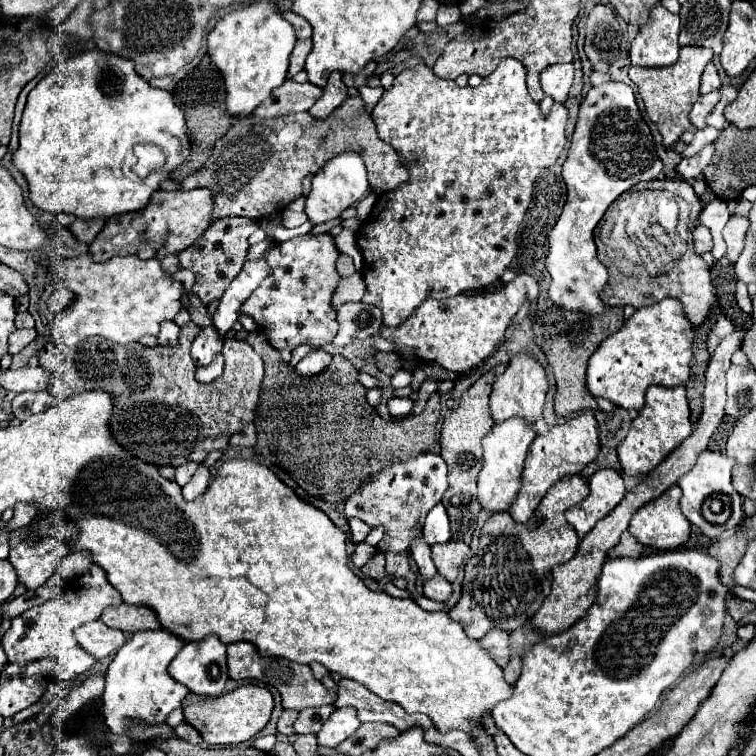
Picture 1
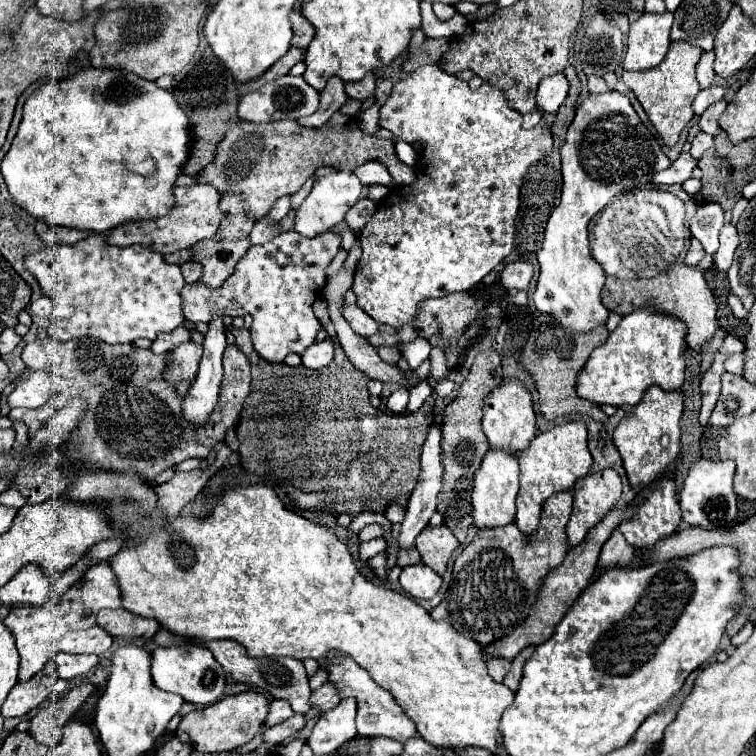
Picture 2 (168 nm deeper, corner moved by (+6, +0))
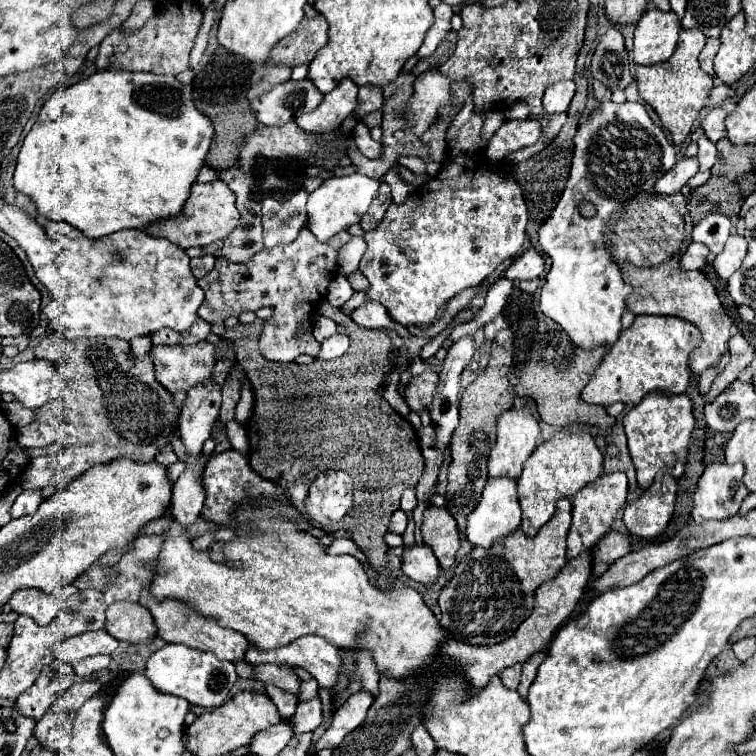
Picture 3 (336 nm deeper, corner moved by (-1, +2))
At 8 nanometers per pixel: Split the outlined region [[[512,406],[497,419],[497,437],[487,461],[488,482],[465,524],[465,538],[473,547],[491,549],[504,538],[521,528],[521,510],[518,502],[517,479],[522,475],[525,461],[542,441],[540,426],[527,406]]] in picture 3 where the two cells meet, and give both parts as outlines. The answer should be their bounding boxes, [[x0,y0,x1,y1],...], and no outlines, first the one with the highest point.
[[487,405,542,480],[465,477,521,549]]

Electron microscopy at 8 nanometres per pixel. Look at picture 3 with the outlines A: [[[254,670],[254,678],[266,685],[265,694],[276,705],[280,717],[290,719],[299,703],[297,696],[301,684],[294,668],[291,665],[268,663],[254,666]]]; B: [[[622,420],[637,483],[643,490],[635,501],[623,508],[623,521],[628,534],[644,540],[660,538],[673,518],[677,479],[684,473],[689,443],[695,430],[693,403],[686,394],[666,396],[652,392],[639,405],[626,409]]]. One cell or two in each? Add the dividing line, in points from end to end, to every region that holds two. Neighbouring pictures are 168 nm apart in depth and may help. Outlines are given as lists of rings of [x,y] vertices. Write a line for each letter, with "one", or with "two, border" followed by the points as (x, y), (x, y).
A: two, border (265, 684), (276, 684), (296, 696)
B: two, border (676, 480), (665, 469), (662, 469), (643, 490)

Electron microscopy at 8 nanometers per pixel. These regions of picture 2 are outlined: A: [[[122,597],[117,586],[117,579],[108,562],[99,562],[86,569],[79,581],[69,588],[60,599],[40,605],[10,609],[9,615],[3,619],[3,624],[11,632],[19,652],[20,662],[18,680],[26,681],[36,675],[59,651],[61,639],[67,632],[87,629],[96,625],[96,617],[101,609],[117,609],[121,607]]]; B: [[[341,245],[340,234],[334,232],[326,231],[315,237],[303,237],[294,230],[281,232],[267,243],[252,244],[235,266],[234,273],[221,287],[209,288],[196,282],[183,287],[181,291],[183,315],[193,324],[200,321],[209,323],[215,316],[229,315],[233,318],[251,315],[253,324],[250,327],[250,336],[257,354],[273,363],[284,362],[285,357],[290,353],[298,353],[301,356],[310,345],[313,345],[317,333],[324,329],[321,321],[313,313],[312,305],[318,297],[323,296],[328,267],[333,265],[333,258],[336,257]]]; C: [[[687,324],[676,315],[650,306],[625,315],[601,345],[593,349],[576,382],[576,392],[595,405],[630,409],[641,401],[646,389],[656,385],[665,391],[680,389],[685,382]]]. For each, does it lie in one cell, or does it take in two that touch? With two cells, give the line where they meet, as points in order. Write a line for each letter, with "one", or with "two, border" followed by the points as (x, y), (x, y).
A: one
B: one
C: one

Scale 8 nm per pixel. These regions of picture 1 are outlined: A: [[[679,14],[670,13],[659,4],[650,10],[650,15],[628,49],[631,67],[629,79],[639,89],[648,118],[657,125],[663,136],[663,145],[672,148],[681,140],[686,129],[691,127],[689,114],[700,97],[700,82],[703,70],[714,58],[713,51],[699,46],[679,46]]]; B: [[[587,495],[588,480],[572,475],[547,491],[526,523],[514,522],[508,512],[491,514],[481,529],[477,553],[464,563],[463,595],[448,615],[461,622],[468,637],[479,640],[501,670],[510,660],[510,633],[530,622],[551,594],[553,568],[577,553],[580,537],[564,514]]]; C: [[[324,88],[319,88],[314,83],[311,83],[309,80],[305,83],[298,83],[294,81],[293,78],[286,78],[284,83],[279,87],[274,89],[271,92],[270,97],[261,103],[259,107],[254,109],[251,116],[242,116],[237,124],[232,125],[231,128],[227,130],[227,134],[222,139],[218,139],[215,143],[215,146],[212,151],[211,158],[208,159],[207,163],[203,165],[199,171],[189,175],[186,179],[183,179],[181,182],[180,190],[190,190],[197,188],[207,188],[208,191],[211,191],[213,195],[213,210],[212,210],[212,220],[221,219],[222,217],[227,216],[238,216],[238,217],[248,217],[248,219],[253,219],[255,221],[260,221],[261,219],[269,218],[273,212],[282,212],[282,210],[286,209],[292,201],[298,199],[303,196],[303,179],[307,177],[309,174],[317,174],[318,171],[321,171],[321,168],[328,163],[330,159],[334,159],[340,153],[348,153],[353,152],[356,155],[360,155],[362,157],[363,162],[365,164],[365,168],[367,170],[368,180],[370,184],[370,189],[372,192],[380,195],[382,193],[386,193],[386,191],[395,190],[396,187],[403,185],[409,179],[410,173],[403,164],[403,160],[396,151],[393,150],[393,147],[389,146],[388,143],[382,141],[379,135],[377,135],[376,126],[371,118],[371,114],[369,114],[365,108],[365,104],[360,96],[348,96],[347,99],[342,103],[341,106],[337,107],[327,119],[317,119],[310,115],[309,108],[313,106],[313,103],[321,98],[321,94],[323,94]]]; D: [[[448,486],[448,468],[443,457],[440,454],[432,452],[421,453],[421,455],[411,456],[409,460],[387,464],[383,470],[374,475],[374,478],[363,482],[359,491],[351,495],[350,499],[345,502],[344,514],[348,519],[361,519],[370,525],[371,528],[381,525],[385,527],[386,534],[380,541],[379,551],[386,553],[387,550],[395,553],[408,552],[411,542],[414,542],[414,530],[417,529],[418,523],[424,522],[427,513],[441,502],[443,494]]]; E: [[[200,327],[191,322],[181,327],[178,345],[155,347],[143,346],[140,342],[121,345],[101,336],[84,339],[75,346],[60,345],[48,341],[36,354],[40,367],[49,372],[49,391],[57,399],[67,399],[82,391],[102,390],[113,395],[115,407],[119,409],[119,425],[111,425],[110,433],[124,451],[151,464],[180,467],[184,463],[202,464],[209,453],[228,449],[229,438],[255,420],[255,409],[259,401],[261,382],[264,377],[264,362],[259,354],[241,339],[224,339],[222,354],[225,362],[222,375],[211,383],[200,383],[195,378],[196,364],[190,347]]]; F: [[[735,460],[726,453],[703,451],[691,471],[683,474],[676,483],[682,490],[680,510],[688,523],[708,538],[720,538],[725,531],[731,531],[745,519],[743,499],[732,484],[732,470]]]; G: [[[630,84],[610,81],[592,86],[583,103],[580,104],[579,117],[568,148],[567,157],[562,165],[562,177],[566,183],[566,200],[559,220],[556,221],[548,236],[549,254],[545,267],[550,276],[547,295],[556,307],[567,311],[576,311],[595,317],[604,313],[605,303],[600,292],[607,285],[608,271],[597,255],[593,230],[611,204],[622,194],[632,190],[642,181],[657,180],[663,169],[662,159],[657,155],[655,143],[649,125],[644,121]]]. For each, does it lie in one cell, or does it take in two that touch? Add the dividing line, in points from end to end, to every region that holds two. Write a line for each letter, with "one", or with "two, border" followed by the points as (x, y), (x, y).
A: two, border (680, 46), (676, 60), (672, 64), (657, 67), (631, 66)
B: two, border (509, 634), (500, 627), (495, 626), (479, 640)
C: two, border (307, 112), (299, 111), (272, 118), (261, 118), (253, 114), (251, 115)
D: one
E: one
F: one
G: one

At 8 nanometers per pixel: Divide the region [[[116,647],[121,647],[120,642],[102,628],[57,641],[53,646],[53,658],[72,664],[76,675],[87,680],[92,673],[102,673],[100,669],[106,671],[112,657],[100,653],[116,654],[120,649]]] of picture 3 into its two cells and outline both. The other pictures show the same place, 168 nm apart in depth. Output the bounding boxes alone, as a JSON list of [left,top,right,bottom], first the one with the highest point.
[[53,628,121,664],[72,655,110,680]]

